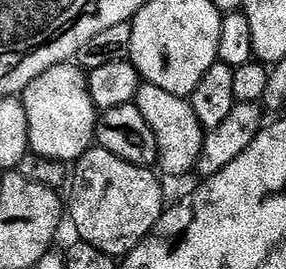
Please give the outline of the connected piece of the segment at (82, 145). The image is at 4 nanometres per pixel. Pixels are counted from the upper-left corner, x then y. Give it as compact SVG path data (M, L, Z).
M77 63L52 66L22 91L20 99L24 114L28 114L31 153L49 160L77 162L95 143L99 113L90 97L87 73Z

